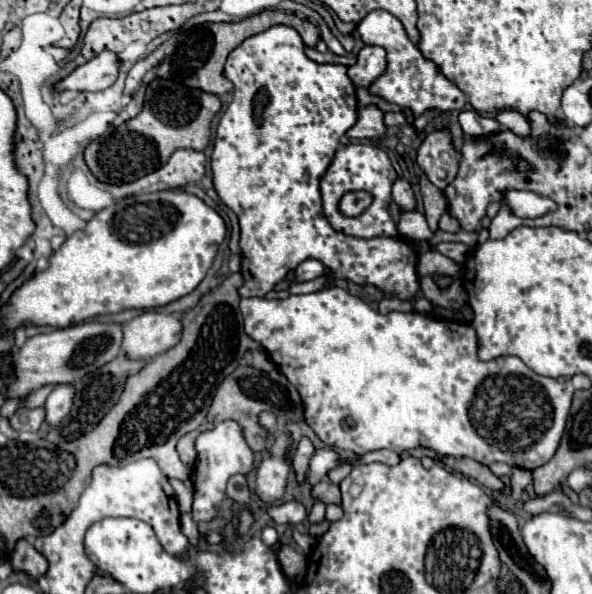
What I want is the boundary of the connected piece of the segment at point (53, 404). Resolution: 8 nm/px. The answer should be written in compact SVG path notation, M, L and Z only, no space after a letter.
M57 385L51 395L45 401L47 411L47 423L57 425L63 417L67 417L67 411L71 411L71 399L75 391L71 391L71 385Z

